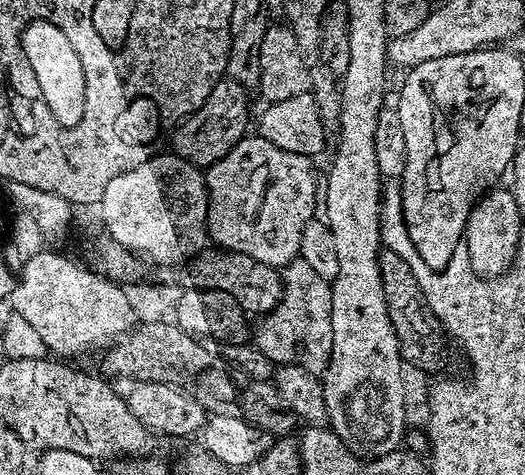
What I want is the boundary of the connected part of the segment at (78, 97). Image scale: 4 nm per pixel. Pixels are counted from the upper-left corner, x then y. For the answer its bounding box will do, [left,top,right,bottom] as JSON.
[21,19,86,128]

